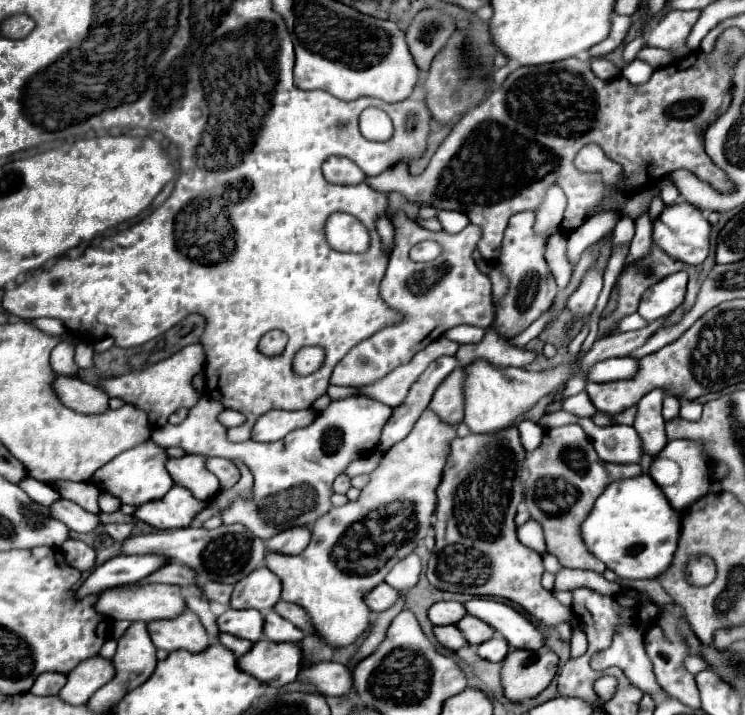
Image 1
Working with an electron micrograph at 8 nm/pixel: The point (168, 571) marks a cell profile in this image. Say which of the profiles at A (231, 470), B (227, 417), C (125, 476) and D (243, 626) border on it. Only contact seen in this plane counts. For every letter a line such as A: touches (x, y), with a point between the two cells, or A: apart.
A: apart
B: apart
C: apart
D: apart

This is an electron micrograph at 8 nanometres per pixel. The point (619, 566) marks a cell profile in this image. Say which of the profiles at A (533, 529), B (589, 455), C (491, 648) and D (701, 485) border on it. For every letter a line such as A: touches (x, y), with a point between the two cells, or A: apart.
A: apart
B: touches (588, 514)
C: apart
D: touches (670, 502)

